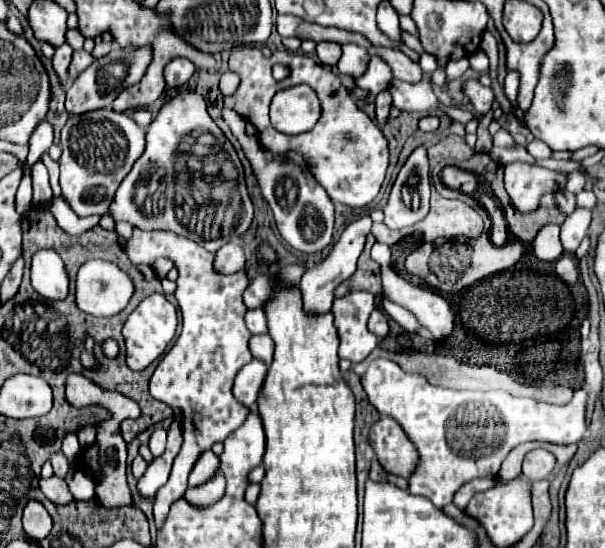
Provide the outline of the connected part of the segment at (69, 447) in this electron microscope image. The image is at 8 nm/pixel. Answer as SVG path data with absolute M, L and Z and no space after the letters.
M67 432L65 438L63 438L63 452L67 454L69 460L73 460L79 454L79 450L81 450L81 444L77 440L77 434L75 432Z

